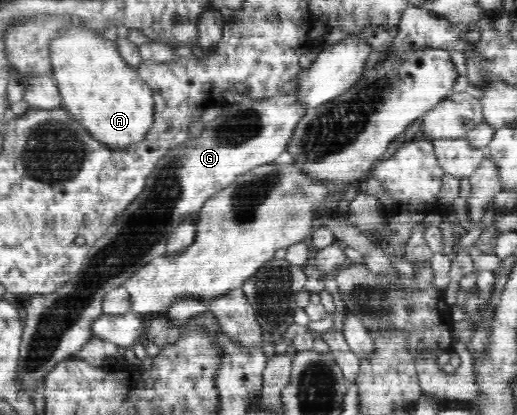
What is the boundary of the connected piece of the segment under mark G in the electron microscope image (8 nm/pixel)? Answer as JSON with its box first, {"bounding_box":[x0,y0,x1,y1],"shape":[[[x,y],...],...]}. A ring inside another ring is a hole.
{"bounding_box":[17,95,308,391],"shape":[[[247,95],[237,97],[232,105],[225,105],[223,115],[210,123],[203,123],[203,131],[199,135],[187,135],[184,143],[165,153],[156,167],[149,173],[144,189],[124,209],[116,223],[107,231],[101,241],[94,243],[79,273],[55,292],[45,295],[35,295],[25,305],[25,322],[22,342],[20,345],[20,361],[17,365],[17,383],[21,391],[33,391],[41,381],[45,381],[59,361],[66,362],[75,351],[81,350],[83,345],[91,339],[91,323],[95,323],[102,312],[105,295],[124,285],[139,268],[149,260],[165,254],[166,243],[171,233],[188,218],[198,222],[201,207],[209,197],[219,193],[221,189],[229,187],[239,175],[247,170],[277,161],[286,153],[289,139],[295,132],[296,125],[307,114],[308,109],[299,106],[294,97],[276,96],[263,100],[249,100]]]}

